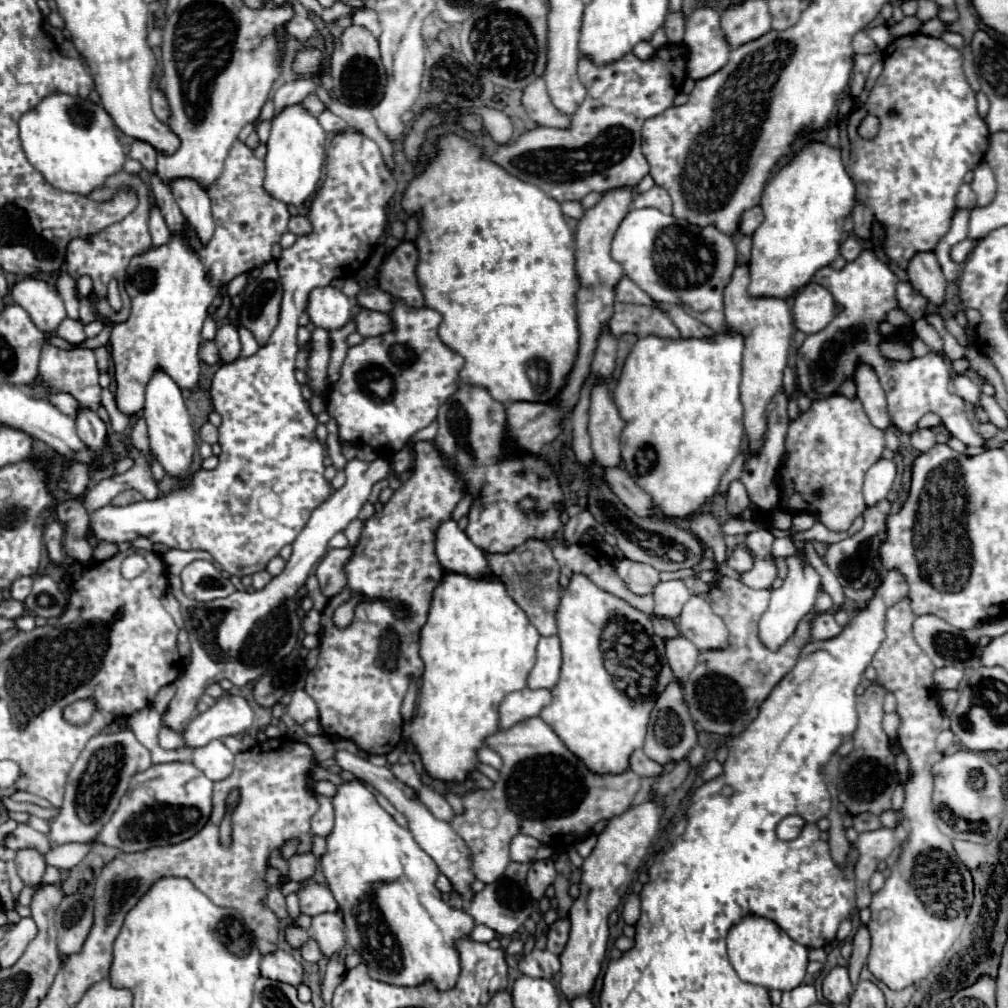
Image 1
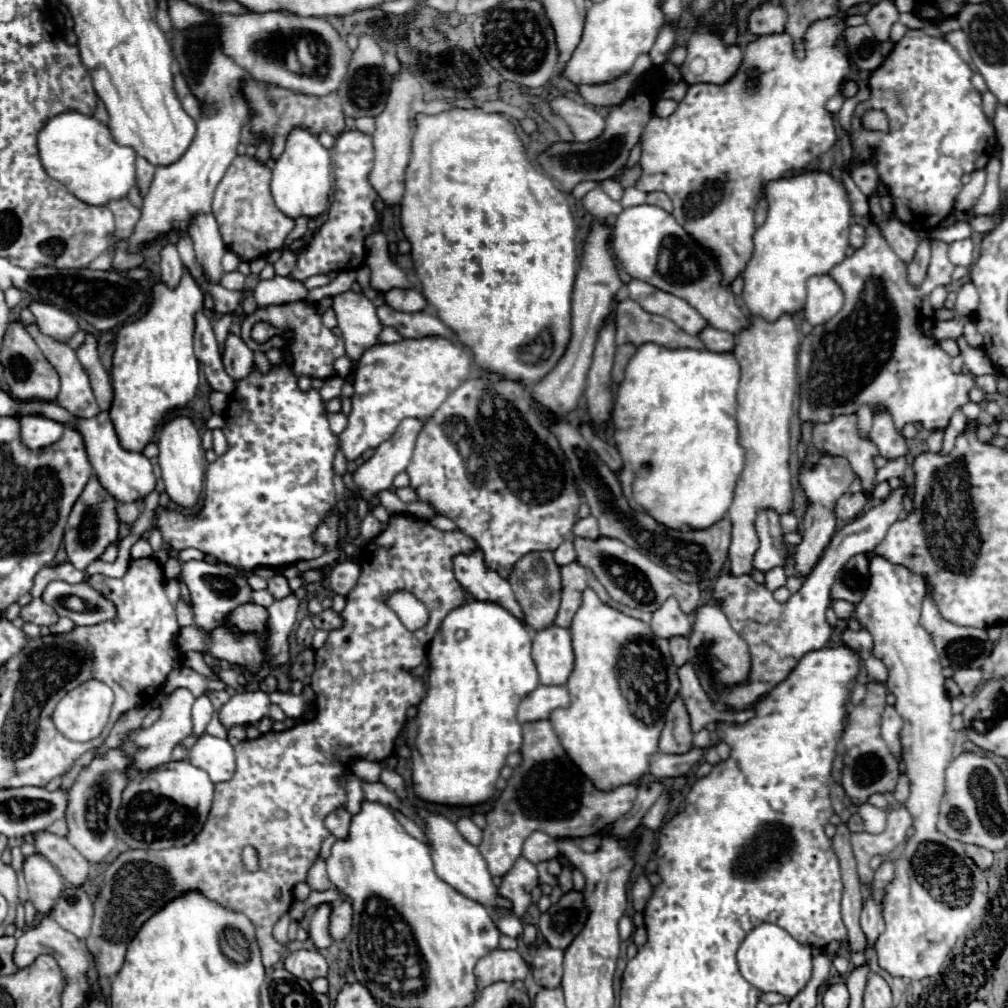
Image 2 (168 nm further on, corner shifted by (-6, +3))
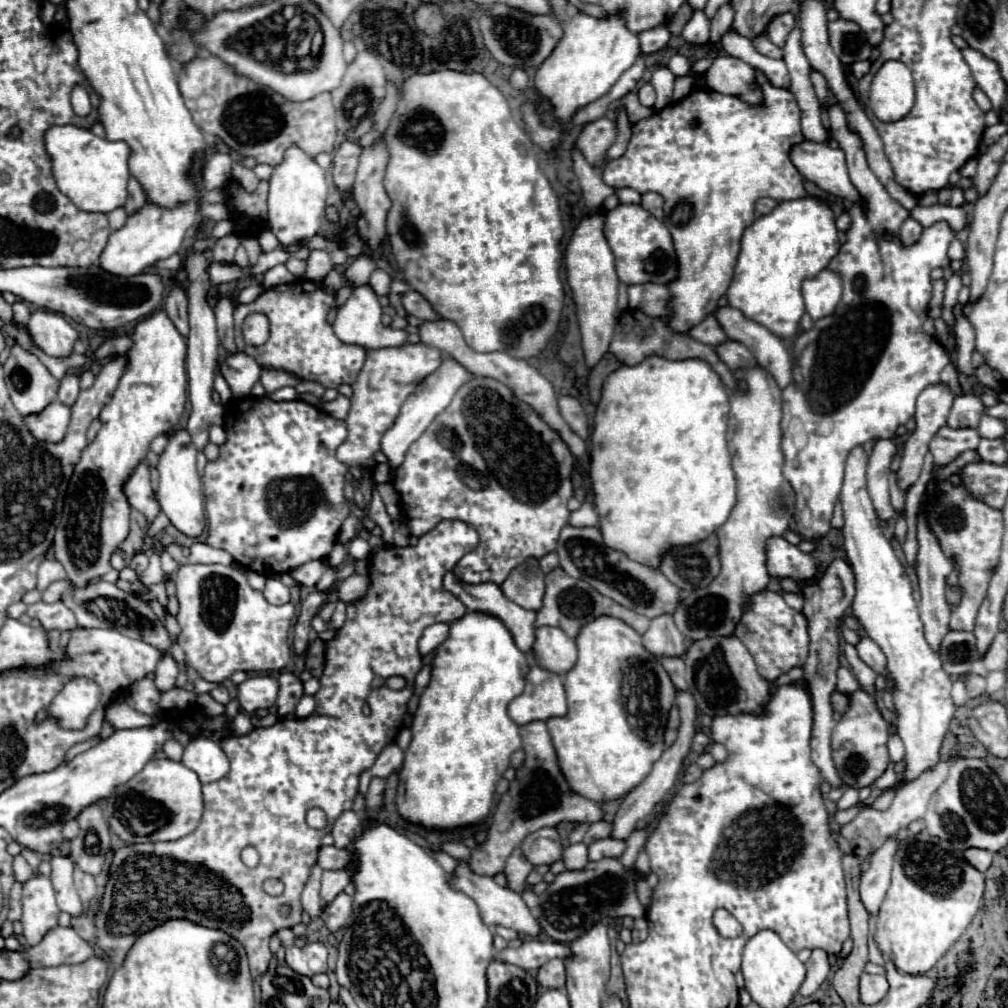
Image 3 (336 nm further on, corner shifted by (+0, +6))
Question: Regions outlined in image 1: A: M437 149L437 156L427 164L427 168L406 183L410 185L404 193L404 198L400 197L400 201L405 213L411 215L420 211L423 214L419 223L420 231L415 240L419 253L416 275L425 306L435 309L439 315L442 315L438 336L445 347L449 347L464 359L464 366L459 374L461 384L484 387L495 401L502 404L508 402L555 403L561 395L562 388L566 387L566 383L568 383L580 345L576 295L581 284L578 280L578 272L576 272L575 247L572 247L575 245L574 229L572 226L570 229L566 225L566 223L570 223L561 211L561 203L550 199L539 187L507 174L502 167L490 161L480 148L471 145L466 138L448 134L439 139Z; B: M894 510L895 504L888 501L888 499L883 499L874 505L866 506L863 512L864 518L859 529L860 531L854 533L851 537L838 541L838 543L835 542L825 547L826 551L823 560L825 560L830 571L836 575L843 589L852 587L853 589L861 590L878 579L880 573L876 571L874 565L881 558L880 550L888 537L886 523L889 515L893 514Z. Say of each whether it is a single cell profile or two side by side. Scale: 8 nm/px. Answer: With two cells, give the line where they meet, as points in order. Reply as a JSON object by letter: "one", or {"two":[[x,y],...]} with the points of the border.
{"A":"one","B":"one"}

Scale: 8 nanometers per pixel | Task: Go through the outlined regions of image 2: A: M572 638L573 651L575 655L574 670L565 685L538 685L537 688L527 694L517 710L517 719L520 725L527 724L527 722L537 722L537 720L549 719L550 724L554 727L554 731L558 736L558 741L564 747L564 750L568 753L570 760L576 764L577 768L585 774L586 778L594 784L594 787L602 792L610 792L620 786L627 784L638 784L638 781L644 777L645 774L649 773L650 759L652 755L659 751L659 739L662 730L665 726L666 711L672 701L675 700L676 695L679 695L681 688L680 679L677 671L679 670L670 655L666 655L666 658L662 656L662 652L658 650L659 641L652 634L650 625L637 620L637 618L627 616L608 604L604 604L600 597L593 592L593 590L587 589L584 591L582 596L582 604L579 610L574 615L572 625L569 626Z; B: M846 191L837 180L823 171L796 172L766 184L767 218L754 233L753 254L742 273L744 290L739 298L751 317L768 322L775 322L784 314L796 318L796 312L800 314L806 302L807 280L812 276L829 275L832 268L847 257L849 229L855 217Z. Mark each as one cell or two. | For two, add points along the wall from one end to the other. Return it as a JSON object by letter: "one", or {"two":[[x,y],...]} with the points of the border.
{"A":{"two":[[565,684],[570,701],[569,704],[566,707],[557,707],[549,715],[549,718]]},"B":"one"}

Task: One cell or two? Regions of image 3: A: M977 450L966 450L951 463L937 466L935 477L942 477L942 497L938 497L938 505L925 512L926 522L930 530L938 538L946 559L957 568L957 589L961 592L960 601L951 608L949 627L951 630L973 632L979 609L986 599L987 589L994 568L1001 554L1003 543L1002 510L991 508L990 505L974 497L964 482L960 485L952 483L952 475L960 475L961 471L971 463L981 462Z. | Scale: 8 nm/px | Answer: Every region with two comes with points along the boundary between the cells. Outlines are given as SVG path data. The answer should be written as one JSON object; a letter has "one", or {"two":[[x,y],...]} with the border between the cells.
{"A":"one"}

